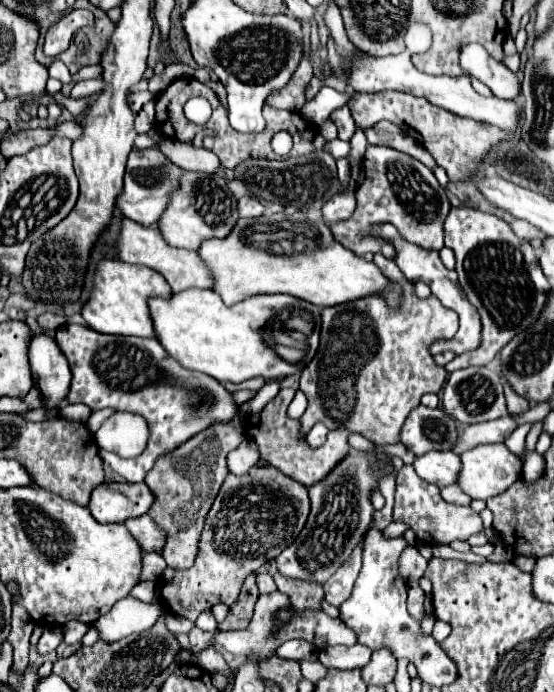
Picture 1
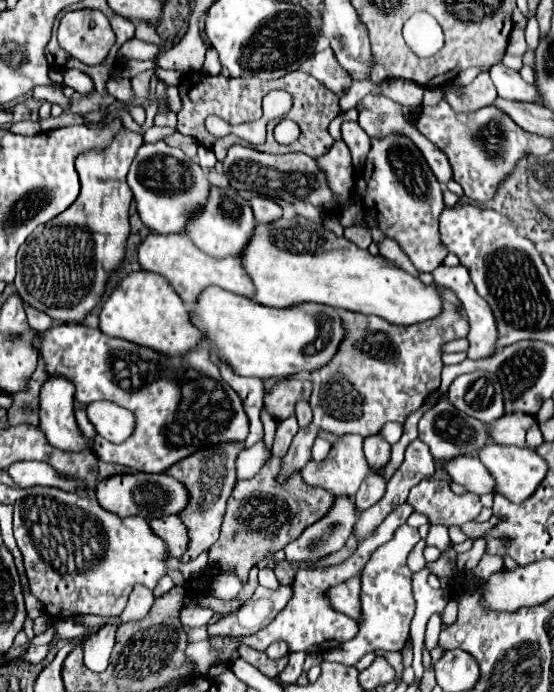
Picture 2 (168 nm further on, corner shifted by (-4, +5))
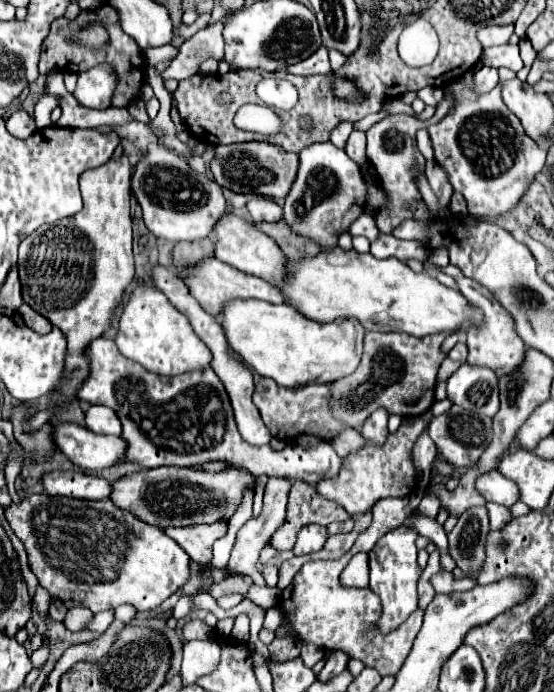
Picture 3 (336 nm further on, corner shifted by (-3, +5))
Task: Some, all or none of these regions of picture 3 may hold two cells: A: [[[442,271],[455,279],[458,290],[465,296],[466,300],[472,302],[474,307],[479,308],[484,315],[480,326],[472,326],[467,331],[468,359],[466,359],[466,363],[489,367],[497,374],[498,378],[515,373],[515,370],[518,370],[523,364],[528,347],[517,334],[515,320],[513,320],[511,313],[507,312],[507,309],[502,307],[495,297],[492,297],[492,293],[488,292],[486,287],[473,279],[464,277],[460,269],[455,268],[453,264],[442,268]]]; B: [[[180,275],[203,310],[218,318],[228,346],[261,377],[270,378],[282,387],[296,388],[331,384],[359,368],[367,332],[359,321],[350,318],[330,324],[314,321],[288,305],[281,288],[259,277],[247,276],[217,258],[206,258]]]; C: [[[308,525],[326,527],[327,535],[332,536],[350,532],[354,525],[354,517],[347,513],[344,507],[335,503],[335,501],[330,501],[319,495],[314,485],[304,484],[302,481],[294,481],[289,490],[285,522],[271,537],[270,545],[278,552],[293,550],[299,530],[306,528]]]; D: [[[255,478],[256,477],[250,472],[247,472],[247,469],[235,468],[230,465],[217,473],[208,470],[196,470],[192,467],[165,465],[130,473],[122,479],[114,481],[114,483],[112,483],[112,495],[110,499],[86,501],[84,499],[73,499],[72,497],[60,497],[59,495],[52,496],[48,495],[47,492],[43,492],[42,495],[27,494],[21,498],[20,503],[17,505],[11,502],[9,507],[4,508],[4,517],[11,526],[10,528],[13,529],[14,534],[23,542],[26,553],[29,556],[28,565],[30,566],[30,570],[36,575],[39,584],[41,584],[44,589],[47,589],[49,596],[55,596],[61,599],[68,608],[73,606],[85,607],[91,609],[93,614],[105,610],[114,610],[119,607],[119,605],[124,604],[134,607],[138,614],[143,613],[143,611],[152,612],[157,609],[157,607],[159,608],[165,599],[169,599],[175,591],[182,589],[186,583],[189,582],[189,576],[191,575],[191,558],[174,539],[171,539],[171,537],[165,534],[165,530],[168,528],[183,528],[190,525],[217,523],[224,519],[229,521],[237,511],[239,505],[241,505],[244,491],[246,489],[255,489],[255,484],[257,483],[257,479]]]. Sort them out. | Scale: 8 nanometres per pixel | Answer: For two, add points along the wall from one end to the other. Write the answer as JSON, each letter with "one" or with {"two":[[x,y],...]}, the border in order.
{"A":"one","B":{"two":[[287,303],[275,304],[259,298],[233,299],[222,308],[217,315],[218,317]]},"C":{"two":[[352,518],[344,522],[334,521],[325,526]]},"D":{"two":[[109,500],[140,520],[154,524],[164,530]]}}

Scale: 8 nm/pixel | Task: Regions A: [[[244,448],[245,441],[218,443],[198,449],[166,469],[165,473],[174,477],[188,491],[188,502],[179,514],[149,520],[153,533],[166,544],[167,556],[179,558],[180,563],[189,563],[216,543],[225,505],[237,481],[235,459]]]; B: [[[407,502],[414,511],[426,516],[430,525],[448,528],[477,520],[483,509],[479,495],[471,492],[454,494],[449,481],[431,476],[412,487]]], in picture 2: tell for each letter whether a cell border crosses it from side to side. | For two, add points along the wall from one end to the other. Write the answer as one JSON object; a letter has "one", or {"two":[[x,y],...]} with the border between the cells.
{"A":{"two":[[178,514],[177,517],[186,529],[188,539],[180,557]]},"B":"one"}

